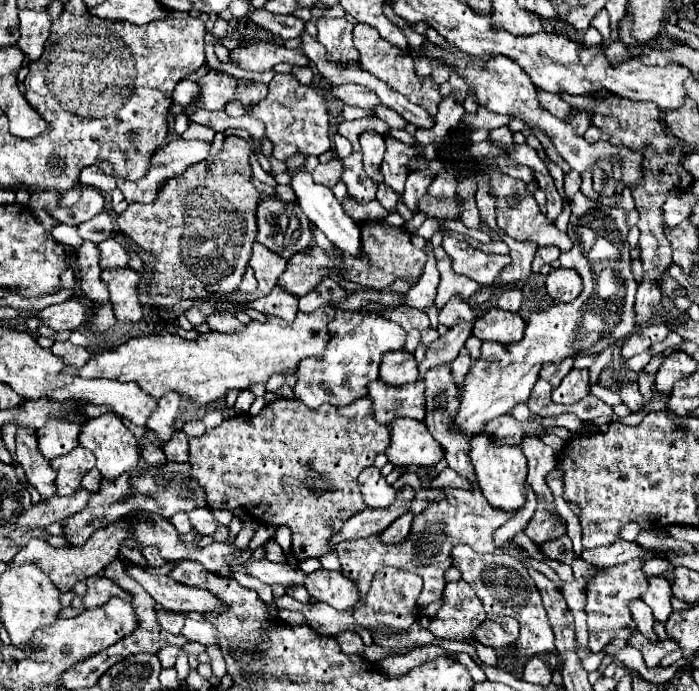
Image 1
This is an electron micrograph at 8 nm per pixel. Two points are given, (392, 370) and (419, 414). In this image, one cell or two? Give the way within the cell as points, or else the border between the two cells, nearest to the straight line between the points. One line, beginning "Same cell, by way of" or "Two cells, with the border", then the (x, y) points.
Two cells, with the border (379, 379), (381, 379), (385, 384), (387, 384), (387, 386), (397, 388), (418, 381)

